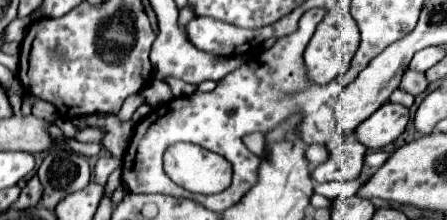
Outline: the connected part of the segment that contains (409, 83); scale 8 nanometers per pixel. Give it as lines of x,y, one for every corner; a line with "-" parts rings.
405,72
403,78
401,78
399,88
401,88
403,92
409,92
409,94
417,96
417,94
421,94
421,92
427,88
427,84
429,84
429,82
425,80
423,74
419,74
419,72

